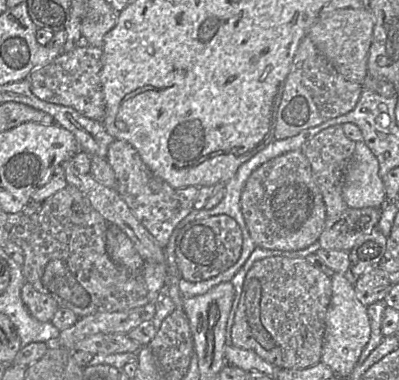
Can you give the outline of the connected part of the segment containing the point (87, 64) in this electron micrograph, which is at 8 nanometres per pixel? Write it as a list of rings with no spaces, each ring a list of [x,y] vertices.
[[[87,44],[62,51],[50,63],[30,72],[31,92],[43,101],[71,107],[89,119],[103,121],[105,104],[100,80],[101,59],[102,48]]]

